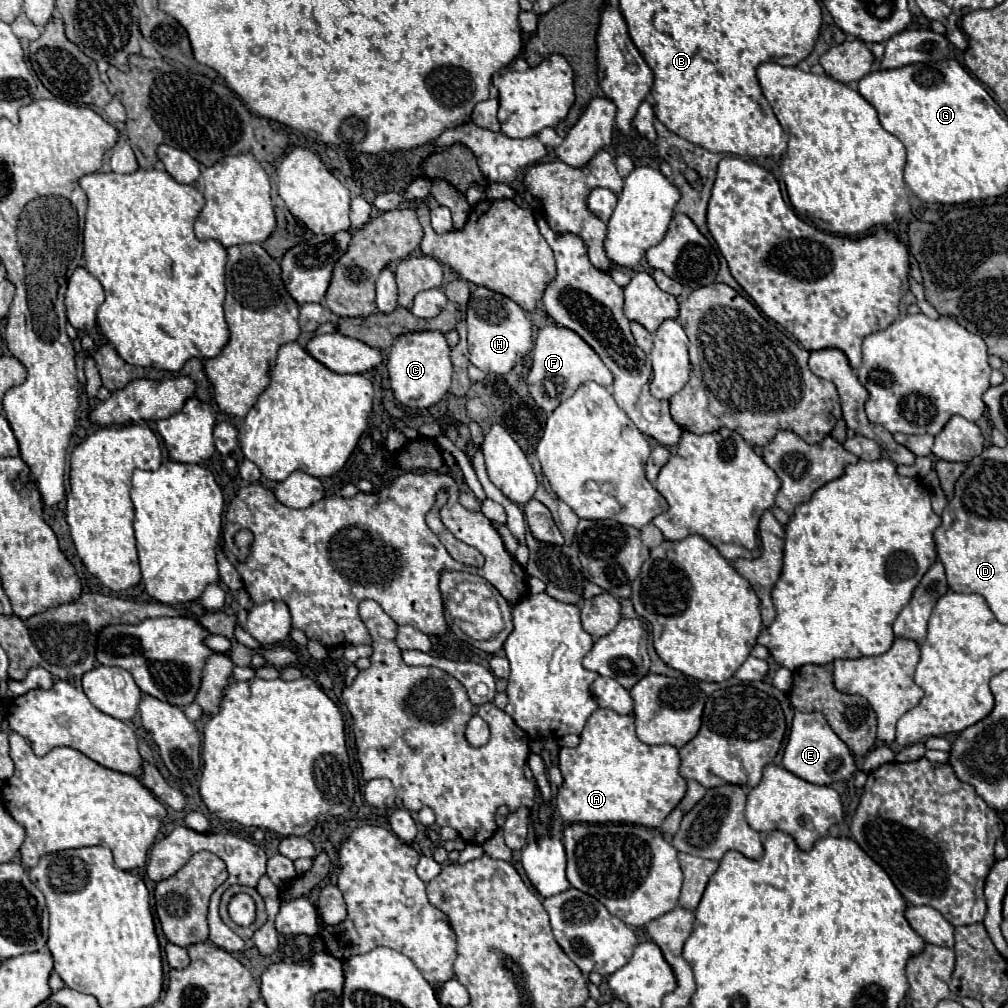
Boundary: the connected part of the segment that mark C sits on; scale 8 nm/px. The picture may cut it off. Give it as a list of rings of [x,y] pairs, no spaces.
[[[440,331],[406,333],[394,341],[386,369],[390,373],[390,387],[394,391],[394,397],[403,406],[414,410],[428,408],[438,403],[450,389],[452,383],[450,347]]]

